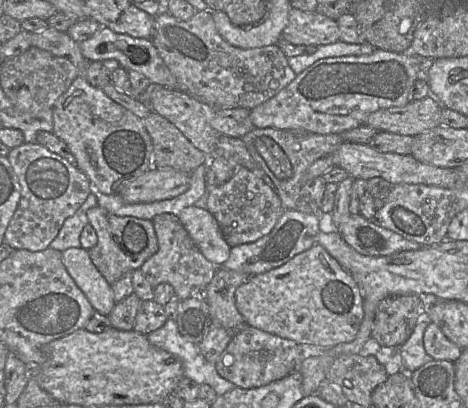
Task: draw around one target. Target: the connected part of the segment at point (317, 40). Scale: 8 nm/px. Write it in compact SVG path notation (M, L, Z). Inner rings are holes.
M292 8L281 39L294 45L328 45L339 41L336 20L317 13Z

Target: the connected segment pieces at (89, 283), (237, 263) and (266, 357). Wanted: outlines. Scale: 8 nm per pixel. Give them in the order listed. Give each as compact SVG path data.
M69 248L62 252L62 261L92 307L108 316L116 304L113 290L93 264L88 251L83 248Z
M295 209L284 210L274 228L267 235L255 242L231 247L229 258L222 266L248 276L262 274L284 265L297 254L310 249L316 243L318 232L319 214L304 213Z
M250 325L236 332L215 362L217 373L236 387L251 389L280 380L294 370L299 371L305 348L293 340L262 331Z

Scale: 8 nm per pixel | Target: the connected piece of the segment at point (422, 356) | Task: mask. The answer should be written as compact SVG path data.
M423 315L407 341L400 347L401 369L407 374L411 374L419 367L433 360L429 356L423 345L423 336L427 325L430 323L428 317Z

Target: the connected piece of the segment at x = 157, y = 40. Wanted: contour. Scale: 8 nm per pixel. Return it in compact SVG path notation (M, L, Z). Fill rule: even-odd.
M201 10L187 21L181 21L167 11L154 16L154 28L151 41L166 66L176 78L179 91L206 104L214 110L247 108L249 110L266 102L296 77L287 62L287 58L277 45L252 49L240 49L227 43L218 33L212 11Z

